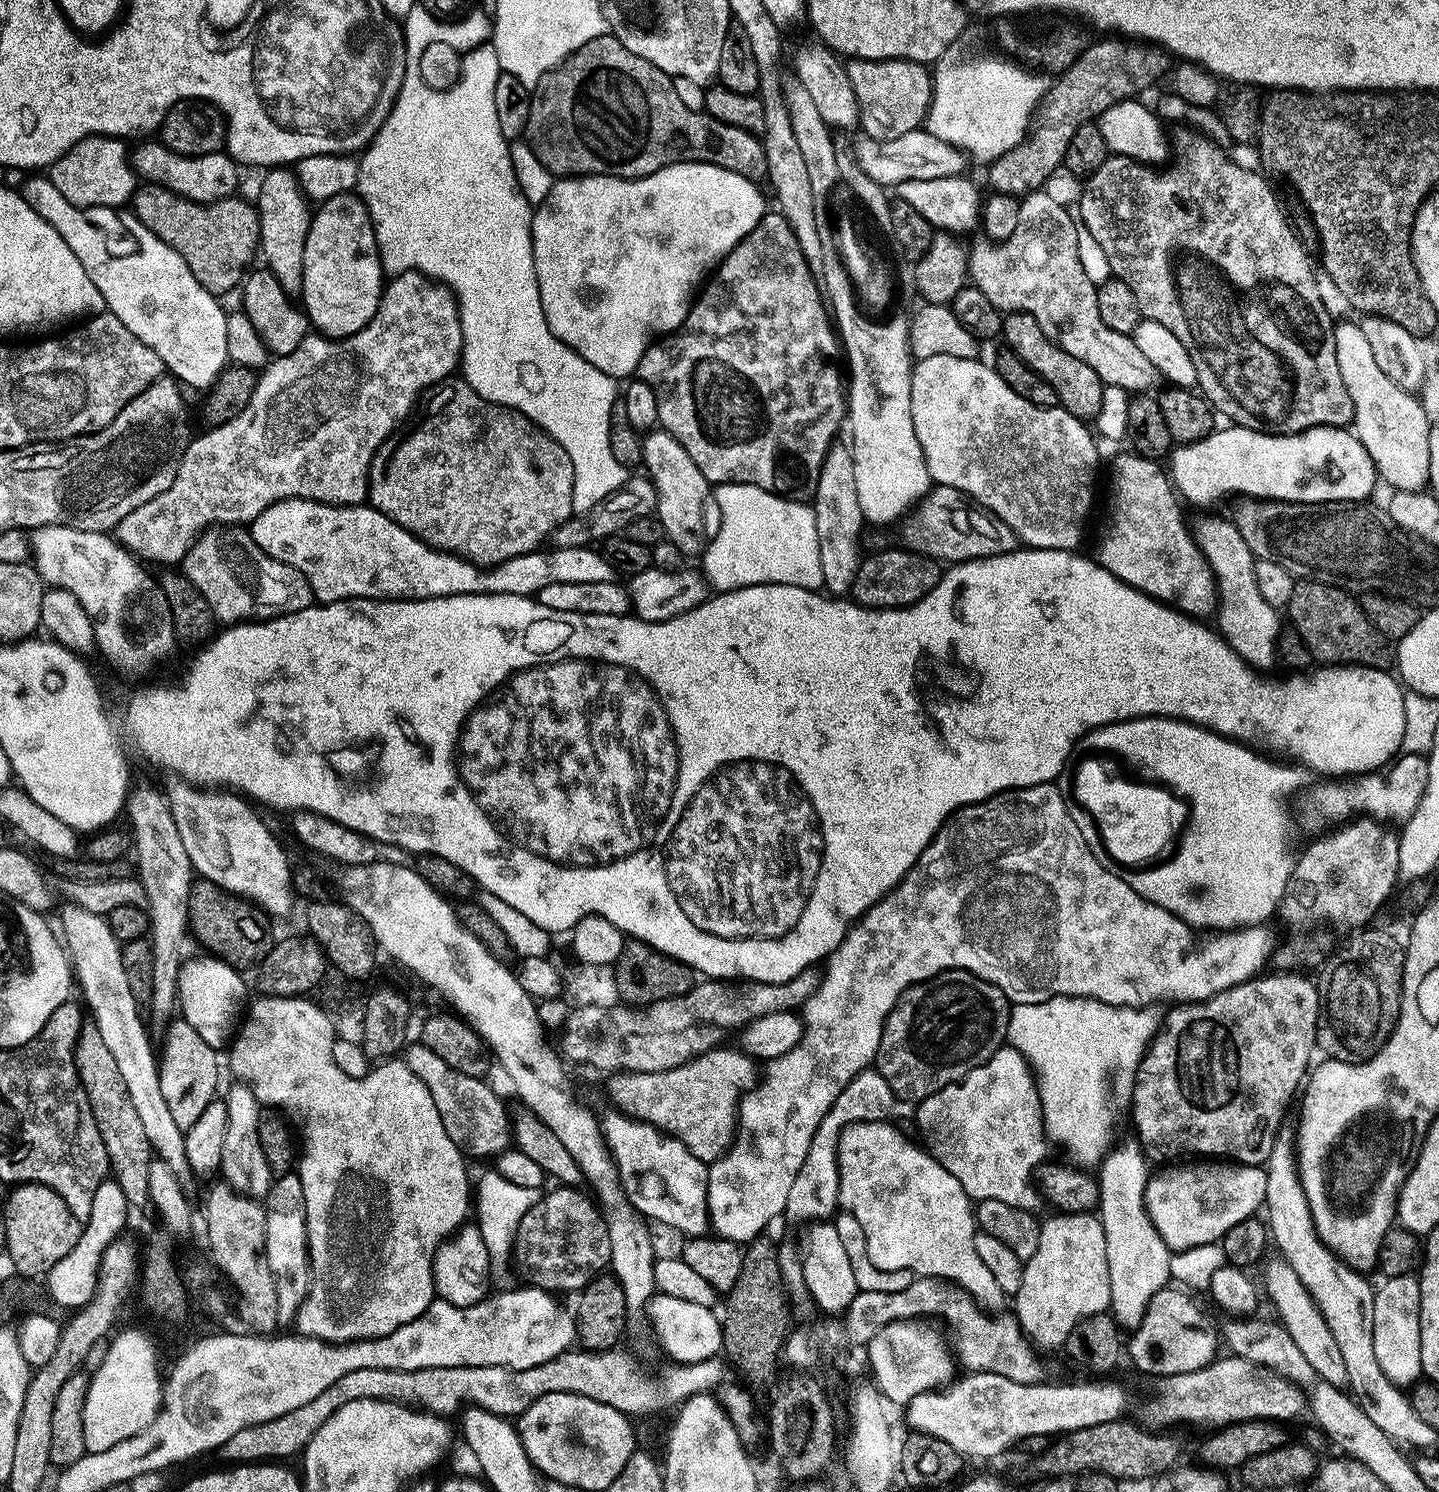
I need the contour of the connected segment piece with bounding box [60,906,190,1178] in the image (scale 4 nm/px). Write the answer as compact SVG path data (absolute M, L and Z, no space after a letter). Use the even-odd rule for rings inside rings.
M68 906L60 916L60 924L64 927L62 940L74 965L79 991L80 988L84 991L91 1019L92 1016L96 1019L93 1020L94 1026L102 1034L110 1054L114 1054L118 1070L122 1070L122 1078L130 1090L130 1096L134 1098L138 1115L142 1117L142 1126L146 1126L146 1138L150 1138L159 1159L168 1163L176 1176L184 1178L190 1172L186 1134L176 1125L174 1117L170 1115L170 1106L166 1106L166 1098L162 1098L158 1052L152 1049L152 1040L140 1017L140 1004L136 1001L138 992L124 965L122 943L112 933L109 921L98 914L90 914L90 910Z

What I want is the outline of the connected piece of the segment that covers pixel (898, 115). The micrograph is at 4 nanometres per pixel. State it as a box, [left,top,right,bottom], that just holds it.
[847,60,933,140]

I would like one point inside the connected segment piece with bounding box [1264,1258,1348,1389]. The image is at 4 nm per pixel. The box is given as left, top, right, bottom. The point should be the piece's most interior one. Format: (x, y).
(1297, 1310)

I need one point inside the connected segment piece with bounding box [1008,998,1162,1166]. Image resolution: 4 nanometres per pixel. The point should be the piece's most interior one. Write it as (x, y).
(1075, 1046)

